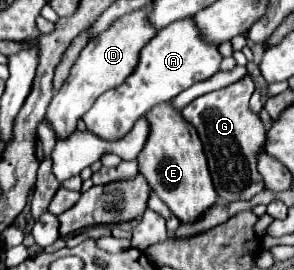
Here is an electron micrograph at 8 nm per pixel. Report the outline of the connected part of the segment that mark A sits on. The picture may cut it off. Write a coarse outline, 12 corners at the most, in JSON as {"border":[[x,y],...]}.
{"border":[[192,18],[140,50],[82,120],[118,140],[156,104],[214,76],[222,56]]}

